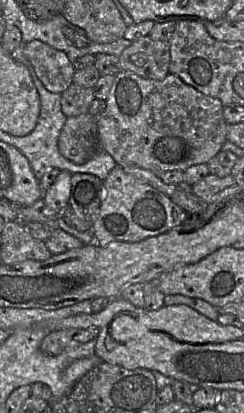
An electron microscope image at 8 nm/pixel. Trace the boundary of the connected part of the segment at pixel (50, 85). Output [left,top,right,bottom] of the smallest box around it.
[23,40,76,93]

